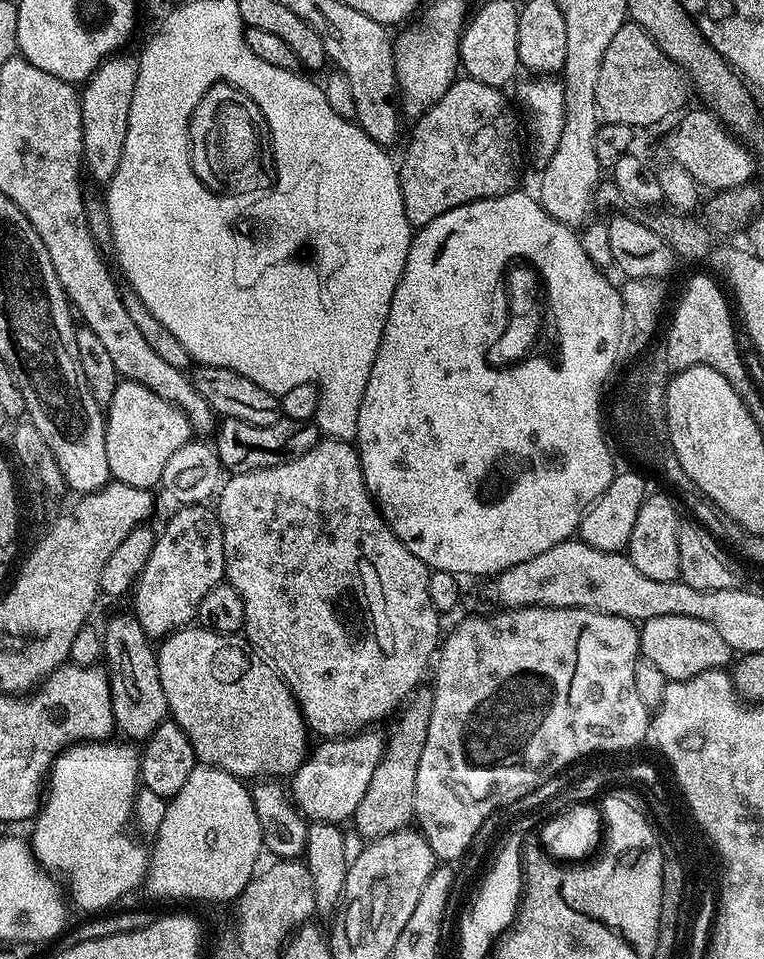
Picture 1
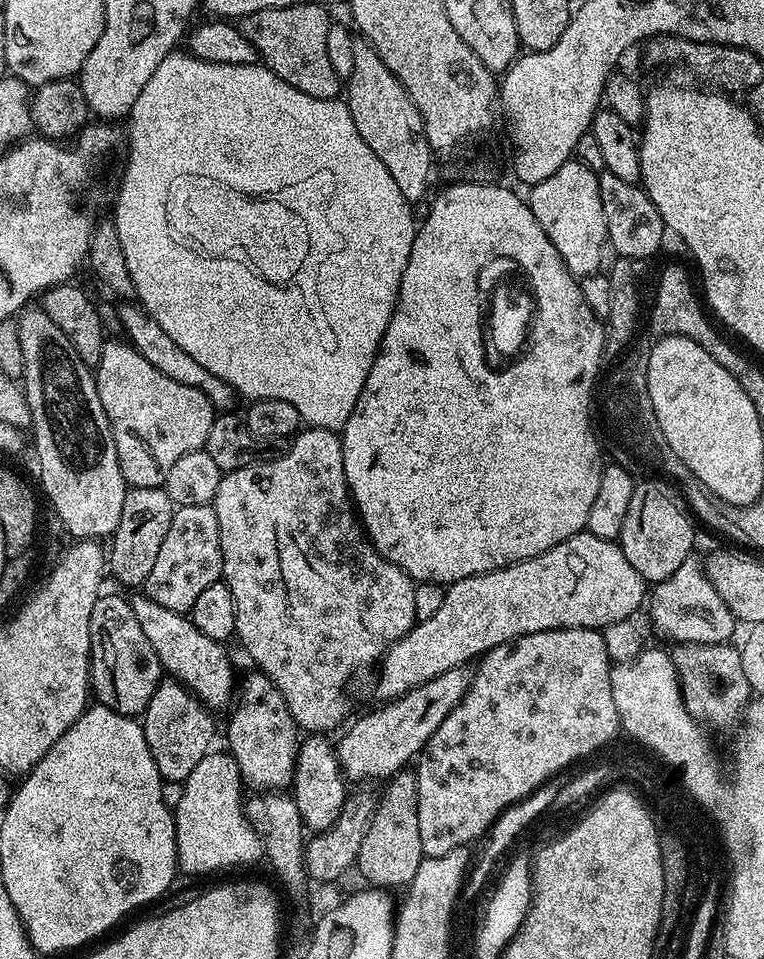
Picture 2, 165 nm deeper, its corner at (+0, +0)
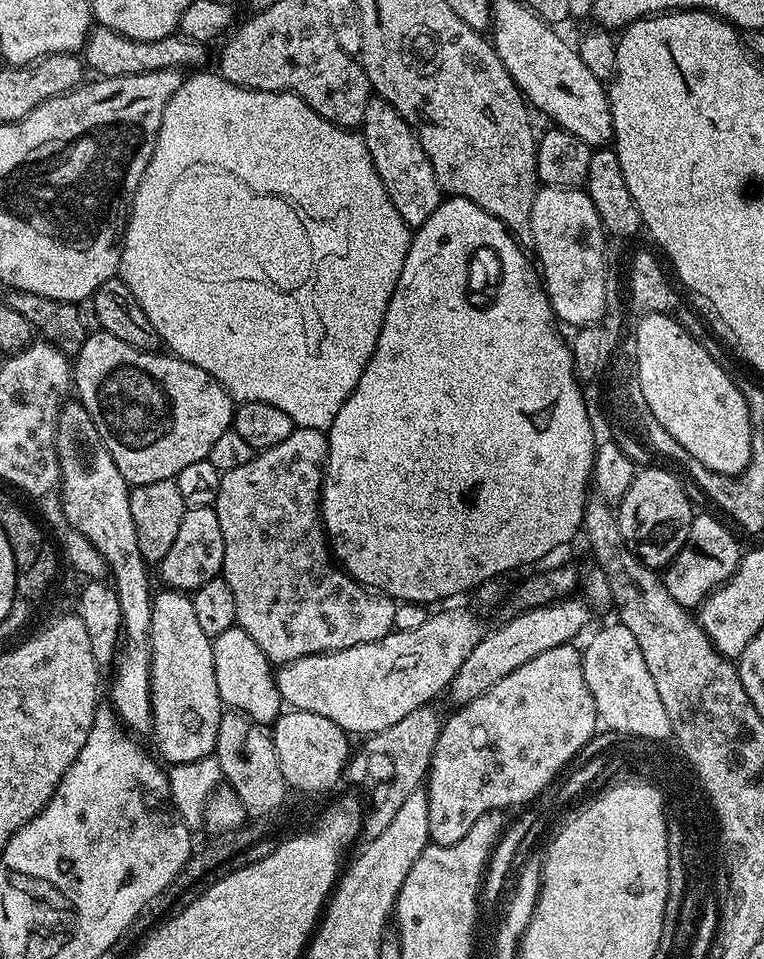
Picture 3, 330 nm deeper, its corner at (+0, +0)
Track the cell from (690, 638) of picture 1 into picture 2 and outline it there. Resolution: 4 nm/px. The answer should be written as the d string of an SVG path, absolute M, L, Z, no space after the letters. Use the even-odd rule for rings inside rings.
M693 554L670 574L670 578L655 581L653 590L650 592L650 608L652 604L652 624L665 636L666 639L672 640L676 644L727 644L733 639L732 635L736 632L738 621L732 615L732 611L718 598L718 590L710 582L710 578L704 573L704 566L699 555Z

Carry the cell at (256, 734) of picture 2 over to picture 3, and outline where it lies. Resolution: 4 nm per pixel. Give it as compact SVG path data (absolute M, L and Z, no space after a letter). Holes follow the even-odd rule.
M239 626L222 630L212 637L214 650L214 679L218 682L221 705L233 712L241 712L256 724L268 726L282 711L282 701L276 685L276 673L271 660L262 654L262 646Z

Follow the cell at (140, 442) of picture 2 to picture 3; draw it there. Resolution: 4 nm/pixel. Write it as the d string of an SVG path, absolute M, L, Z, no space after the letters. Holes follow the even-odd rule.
M96 330L93 336L92 333L85 335L84 345L74 354L72 379L74 381L74 392L80 395L77 396L79 403L83 404L90 414L90 418L94 422L106 450L110 450L110 458L114 458L114 466L118 466L122 478L132 486L149 484L150 482L162 482L163 480L175 480L179 472L186 470L186 466L191 466L193 462L198 462L199 460L206 460L210 454L210 446L214 446L214 442L218 442L219 436L226 434L232 428L234 401L228 395L226 389L213 376L206 374L206 370L186 362L181 356L171 355L164 350L143 352L126 342L122 342L122 338L114 338L114 334L103 330Z

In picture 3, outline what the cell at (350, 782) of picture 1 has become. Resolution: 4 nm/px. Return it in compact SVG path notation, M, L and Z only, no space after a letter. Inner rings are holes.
M557 598L551 604L521 611L521 616L485 634L478 646L470 650L470 658L462 662L458 674L446 689L446 696L453 700L453 705L468 704L478 698L478 694L486 694L486 690L502 682L506 674L518 670L518 666L526 666L530 658L538 658L538 654L546 654L546 650L554 650L554 646L573 643L577 639L575 636L588 624L589 605L583 599L572 599Z

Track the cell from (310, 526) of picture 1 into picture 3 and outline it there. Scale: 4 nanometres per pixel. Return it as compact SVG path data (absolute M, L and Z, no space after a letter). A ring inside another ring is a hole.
M296 428L286 442L257 451L246 466L223 473L218 486L214 507L224 543L222 579L234 593L236 624L262 646L262 654L276 666L303 656L380 640L393 631L397 601L365 588L334 563L320 519L322 465L327 459L327 435L318 428Z

